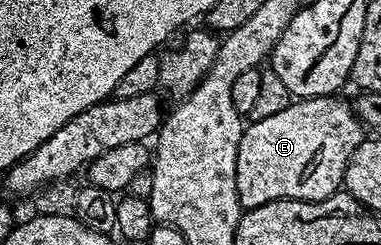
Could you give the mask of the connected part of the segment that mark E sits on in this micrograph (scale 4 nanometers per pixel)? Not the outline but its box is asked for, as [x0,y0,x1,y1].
[236,96,365,207]

